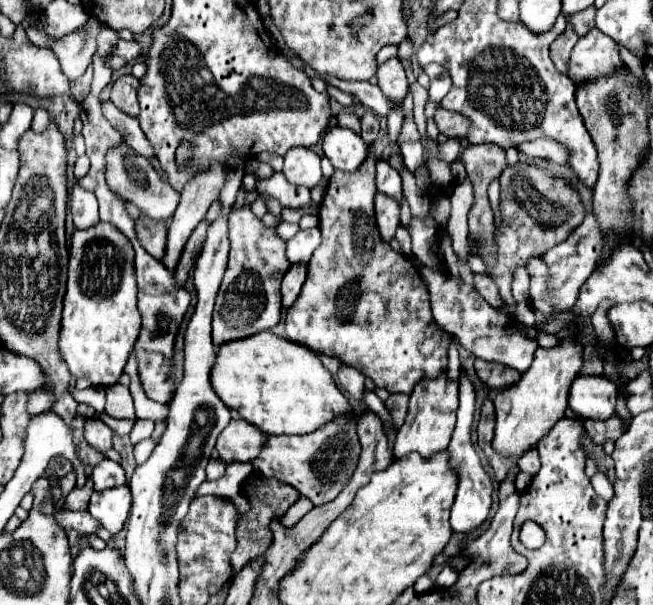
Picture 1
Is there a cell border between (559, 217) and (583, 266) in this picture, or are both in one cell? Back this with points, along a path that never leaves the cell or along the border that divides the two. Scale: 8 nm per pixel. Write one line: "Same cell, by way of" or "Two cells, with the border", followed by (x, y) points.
Two cells, with the border (543, 257), (550, 248), (567, 240), (568, 236), (582, 224), (585, 215)

